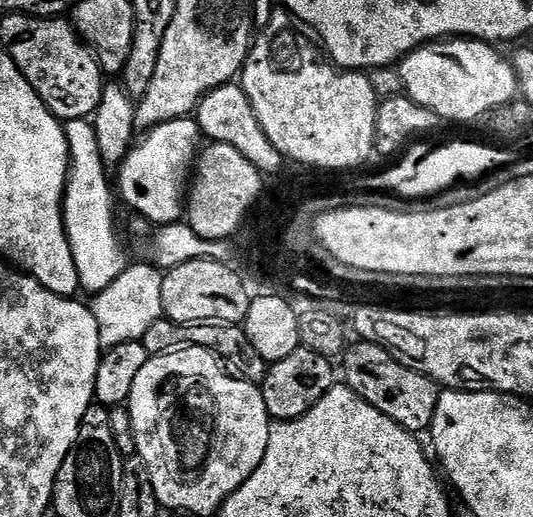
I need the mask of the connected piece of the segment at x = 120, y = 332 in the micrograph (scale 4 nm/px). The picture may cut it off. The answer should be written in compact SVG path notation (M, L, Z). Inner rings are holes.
M131 263L123 270L114 283L102 293L91 297L90 305L98 323L99 344L101 349L112 349L118 344L141 341L147 329L163 317L162 284L164 274L153 263Z

